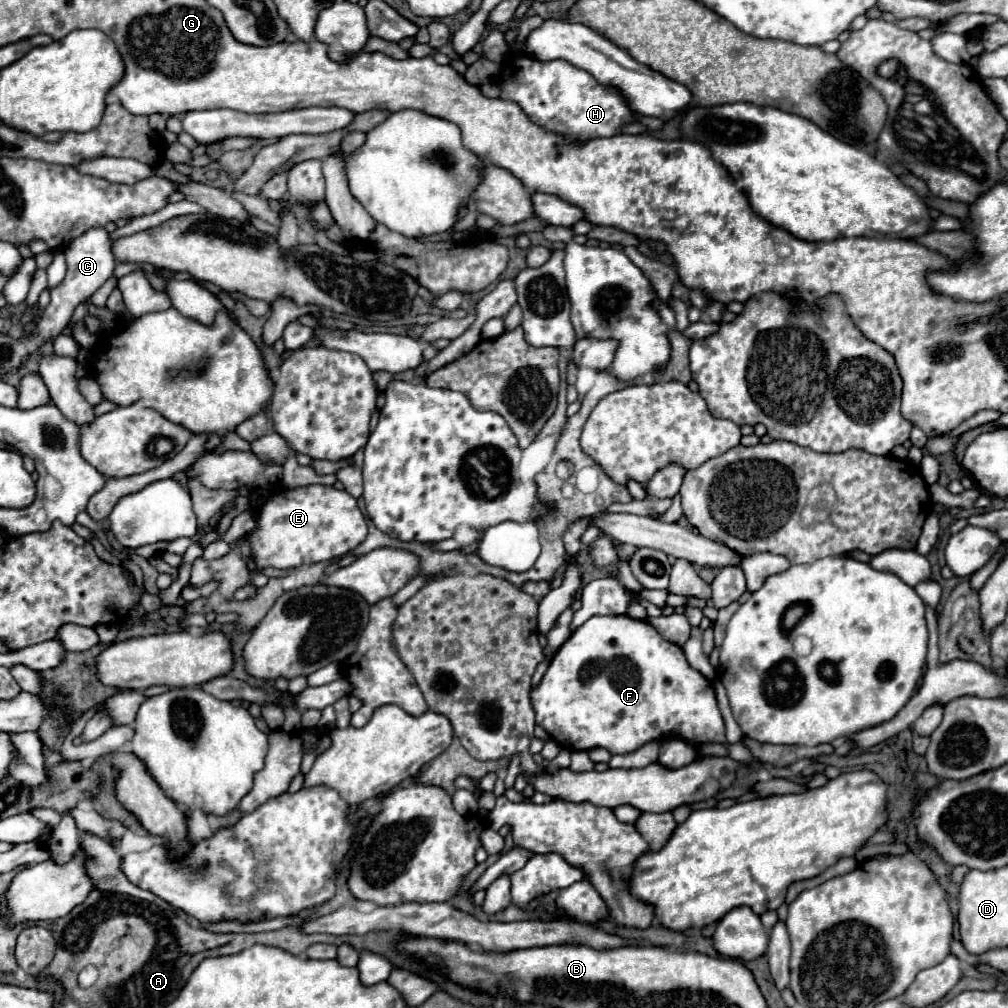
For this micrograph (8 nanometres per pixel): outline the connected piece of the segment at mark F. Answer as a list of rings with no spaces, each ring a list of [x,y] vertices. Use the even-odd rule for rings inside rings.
[[[593,616],[589,618],[581,628],[577,628],[573,632],[573,636],[557,650],[557,654],[553,656],[539,688],[531,690],[531,702],[537,714],[537,724],[541,728],[545,728],[545,732],[561,746],[567,750],[591,750],[591,748],[605,748],[611,754],[629,754],[635,752],[637,748],[641,748],[647,742],[653,740],[661,740],[661,738],[681,738],[693,746],[701,746],[701,744],[725,744],[725,726],[723,726],[723,718],[721,712],[717,708],[717,700],[715,700],[715,690],[711,686],[711,682],[697,670],[693,670],[683,654],[683,650],[673,644],[667,642],[659,636],[659,632],[645,620],[633,620],[629,616]]]

